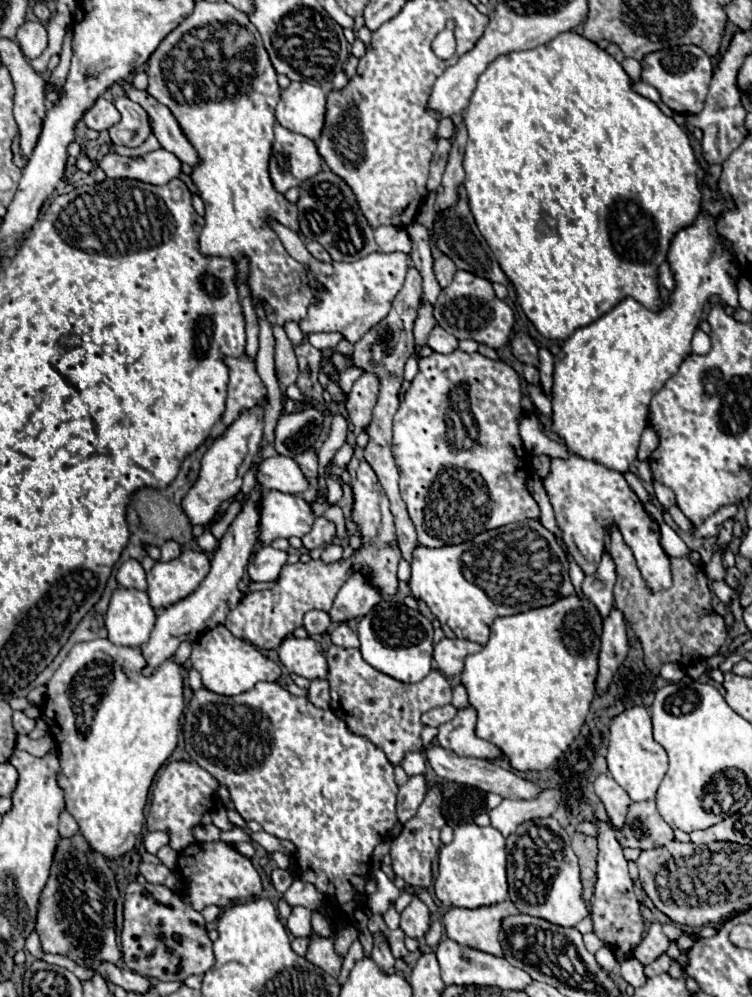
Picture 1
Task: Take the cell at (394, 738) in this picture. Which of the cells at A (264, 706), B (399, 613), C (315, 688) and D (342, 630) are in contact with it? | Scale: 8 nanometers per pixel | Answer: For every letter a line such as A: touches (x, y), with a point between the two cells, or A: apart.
A: touches (363, 737)
B: touches (386, 673)
C: touches (329, 692)
D: touches (345, 647)

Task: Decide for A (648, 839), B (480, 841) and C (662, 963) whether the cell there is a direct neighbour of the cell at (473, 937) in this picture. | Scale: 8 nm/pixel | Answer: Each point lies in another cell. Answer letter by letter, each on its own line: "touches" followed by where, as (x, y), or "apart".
A: apart
B: touches (476, 907)
C: apart

